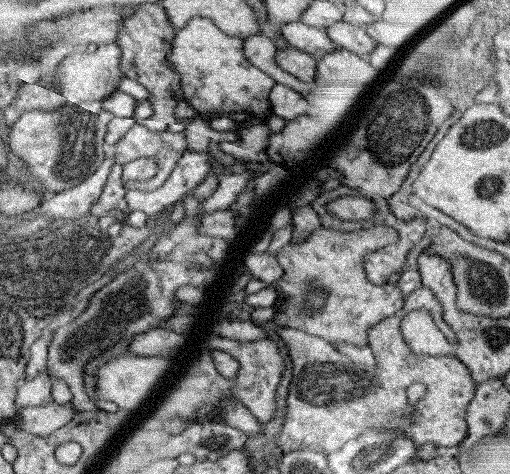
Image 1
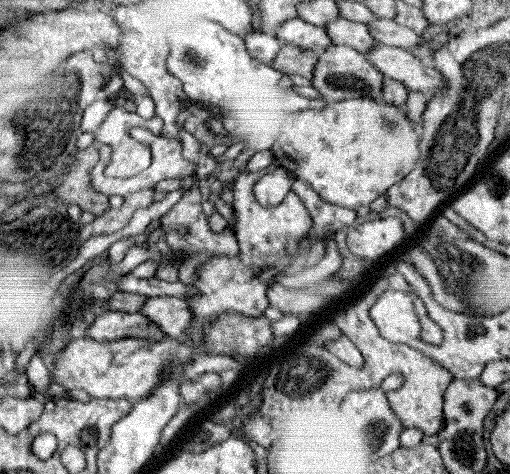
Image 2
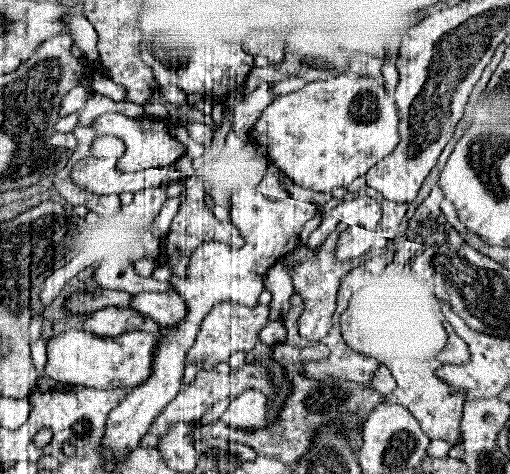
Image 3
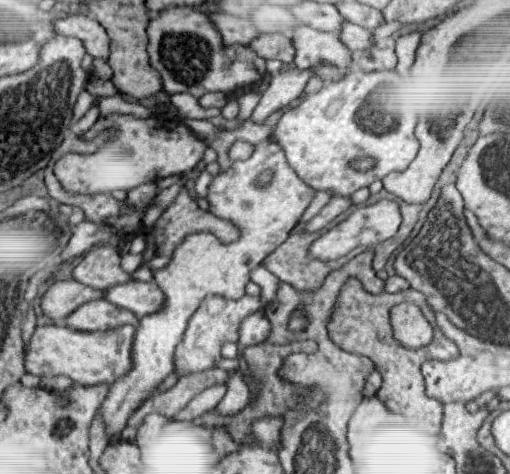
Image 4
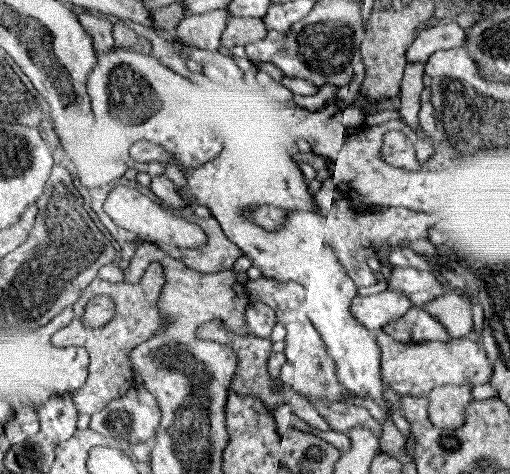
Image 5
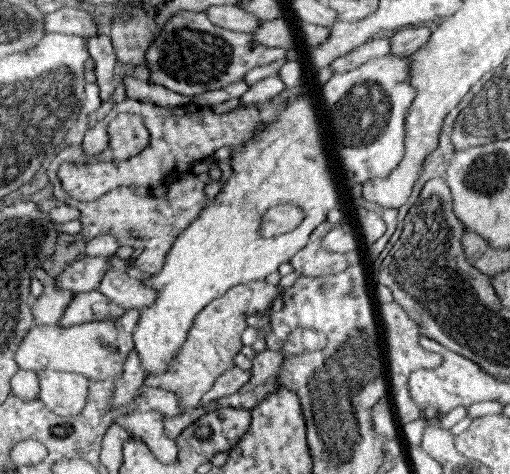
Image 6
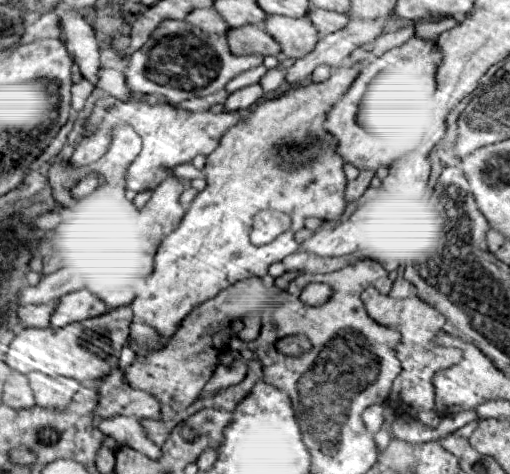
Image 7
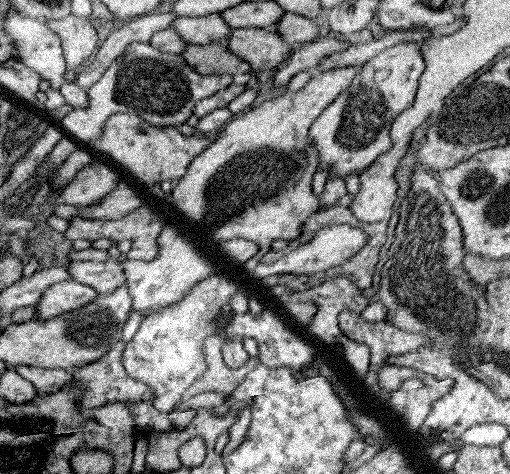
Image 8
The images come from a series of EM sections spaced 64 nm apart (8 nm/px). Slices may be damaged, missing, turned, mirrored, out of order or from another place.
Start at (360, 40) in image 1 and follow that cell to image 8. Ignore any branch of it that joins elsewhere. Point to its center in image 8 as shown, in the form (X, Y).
(243, 16)

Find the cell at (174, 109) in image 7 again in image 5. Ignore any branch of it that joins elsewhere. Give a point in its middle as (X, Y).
(349, 162)

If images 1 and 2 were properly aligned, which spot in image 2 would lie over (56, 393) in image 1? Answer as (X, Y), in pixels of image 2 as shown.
(33, 383)

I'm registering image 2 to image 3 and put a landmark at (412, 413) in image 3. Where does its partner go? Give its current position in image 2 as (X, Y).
(385, 396)

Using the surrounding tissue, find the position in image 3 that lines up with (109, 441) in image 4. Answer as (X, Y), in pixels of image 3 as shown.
(123, 446)

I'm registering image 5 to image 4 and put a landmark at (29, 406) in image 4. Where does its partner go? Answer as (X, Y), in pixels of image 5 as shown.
(478, 419)

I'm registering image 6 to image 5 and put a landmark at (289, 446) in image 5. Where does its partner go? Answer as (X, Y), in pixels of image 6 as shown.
(230, 429)

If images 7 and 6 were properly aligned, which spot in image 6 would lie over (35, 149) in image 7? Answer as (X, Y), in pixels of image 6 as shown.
(41, 147)

